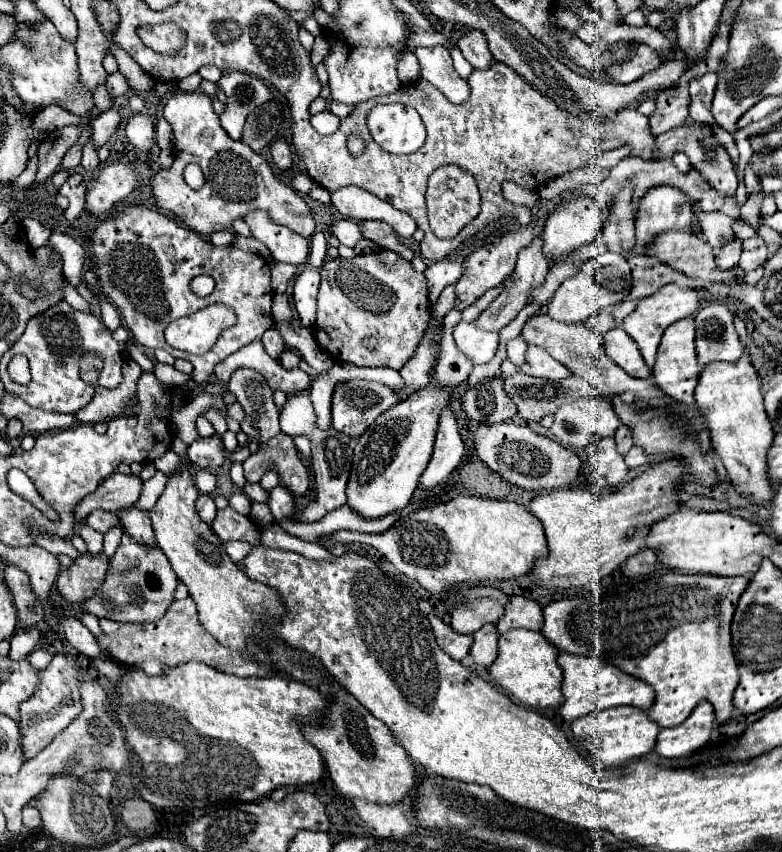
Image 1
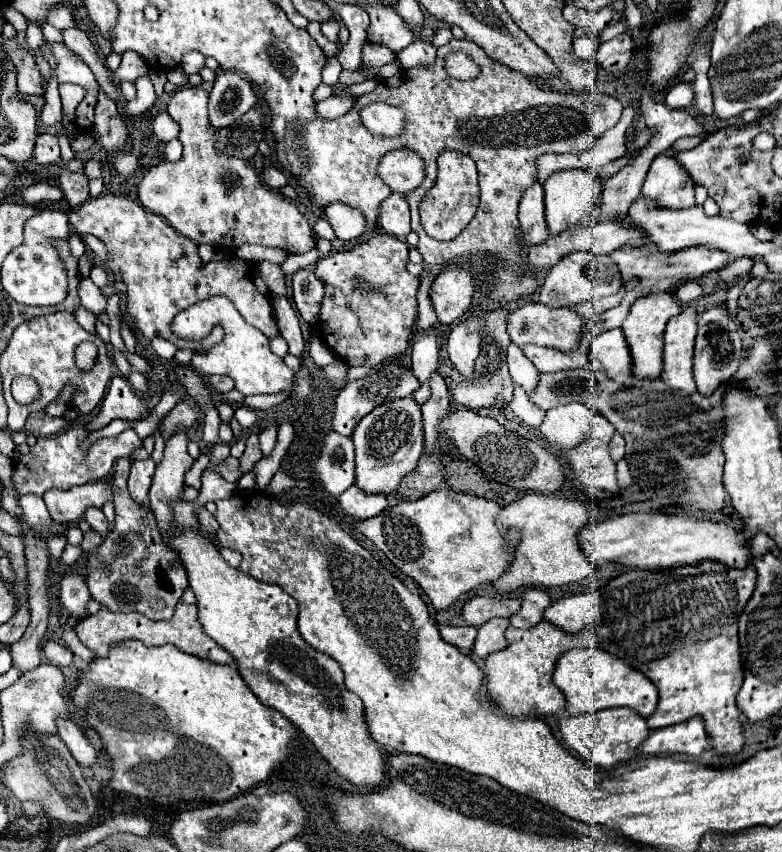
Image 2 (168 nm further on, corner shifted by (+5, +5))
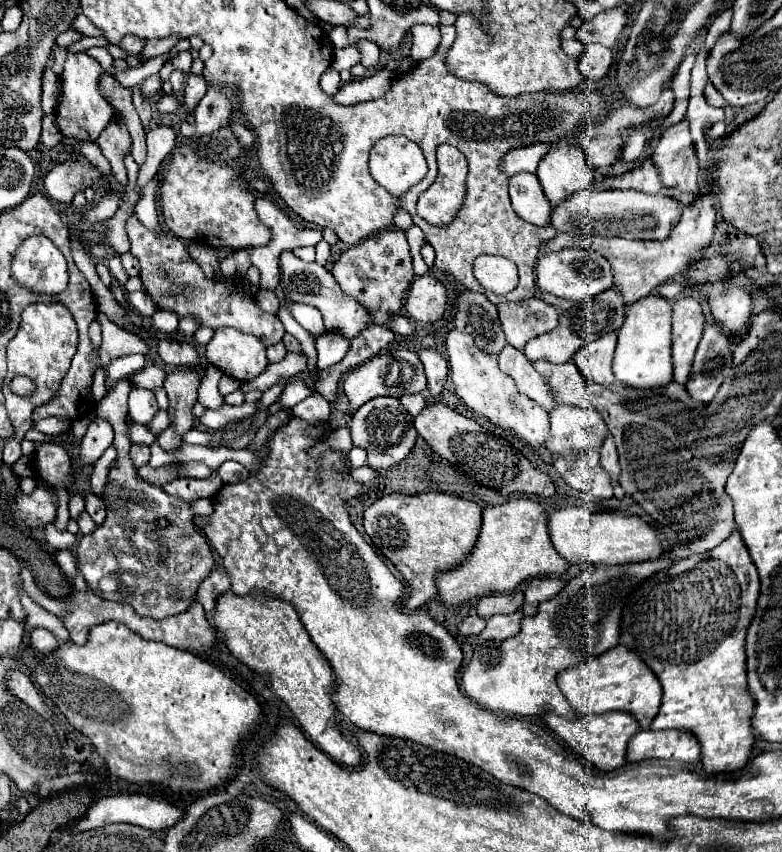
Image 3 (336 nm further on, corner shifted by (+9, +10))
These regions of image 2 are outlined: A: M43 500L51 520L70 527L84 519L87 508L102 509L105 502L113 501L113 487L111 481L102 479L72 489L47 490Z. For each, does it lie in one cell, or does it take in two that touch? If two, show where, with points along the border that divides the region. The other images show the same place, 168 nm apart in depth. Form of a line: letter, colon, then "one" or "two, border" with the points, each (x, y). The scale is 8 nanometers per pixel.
A: one

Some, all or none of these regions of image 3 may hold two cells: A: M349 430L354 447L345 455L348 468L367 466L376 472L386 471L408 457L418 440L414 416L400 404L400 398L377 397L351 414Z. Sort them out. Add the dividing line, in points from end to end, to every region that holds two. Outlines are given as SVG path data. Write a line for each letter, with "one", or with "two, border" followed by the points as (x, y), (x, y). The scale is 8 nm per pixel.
A: two, border (354, 446), (360, 446), (365, 451), (367, 465)

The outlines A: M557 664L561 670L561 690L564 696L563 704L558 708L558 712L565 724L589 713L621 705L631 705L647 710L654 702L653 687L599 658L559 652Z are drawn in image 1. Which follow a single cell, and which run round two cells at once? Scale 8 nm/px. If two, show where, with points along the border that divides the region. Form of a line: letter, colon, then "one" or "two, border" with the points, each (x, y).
A: one

